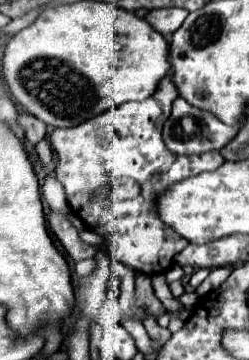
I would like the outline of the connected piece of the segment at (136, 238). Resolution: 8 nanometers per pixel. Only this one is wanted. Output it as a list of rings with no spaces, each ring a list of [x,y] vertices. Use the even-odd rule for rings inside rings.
[[[167,76],[151,98],[115,106],[79,126],[53,130],[49,136],[51,148],[57,154],[55,176],[65,188],[65,198],[73,214],[77,214],[87,228],[103,238],[105,250],[109,248],[115,260],[147,276],[171,270],[173,256],[189,244],[159,218],[157,198],[167,192],[167,186],[201,172],[217,170],[225,162],[217,150],[195,156],[177,156],[163,146],[161,128],[167,114],[171,114],[171,102],[175,98],[177,90],[171,76]],[[121,176],[129,176],[141,186],[141,194],[137,198],[109,202],[95,202],[91,198],[93,190],[107,186],[113,178]]]

